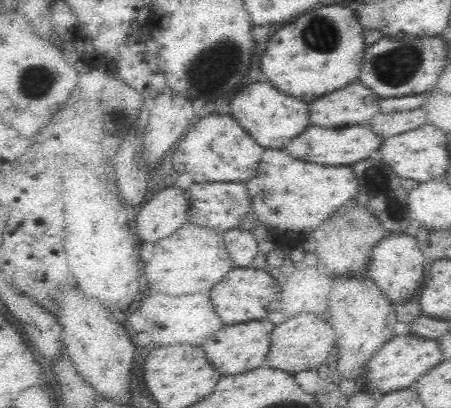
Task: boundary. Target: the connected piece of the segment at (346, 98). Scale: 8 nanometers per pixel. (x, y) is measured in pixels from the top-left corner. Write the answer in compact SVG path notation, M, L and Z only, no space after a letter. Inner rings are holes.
M359 81L308 103L308 120L327 129L360 125L378 112L380 97Z

